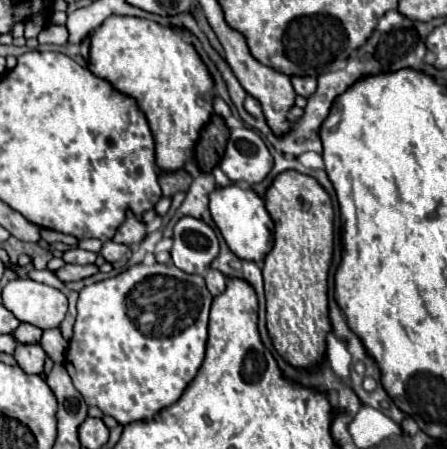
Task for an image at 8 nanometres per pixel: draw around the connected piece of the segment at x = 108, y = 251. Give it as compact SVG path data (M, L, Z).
M112 240L104 242L104 246L102 246L102 256L104 256L106 262L118 262L126 252L128 252L128 246L116 244L116 242L112 242Z

